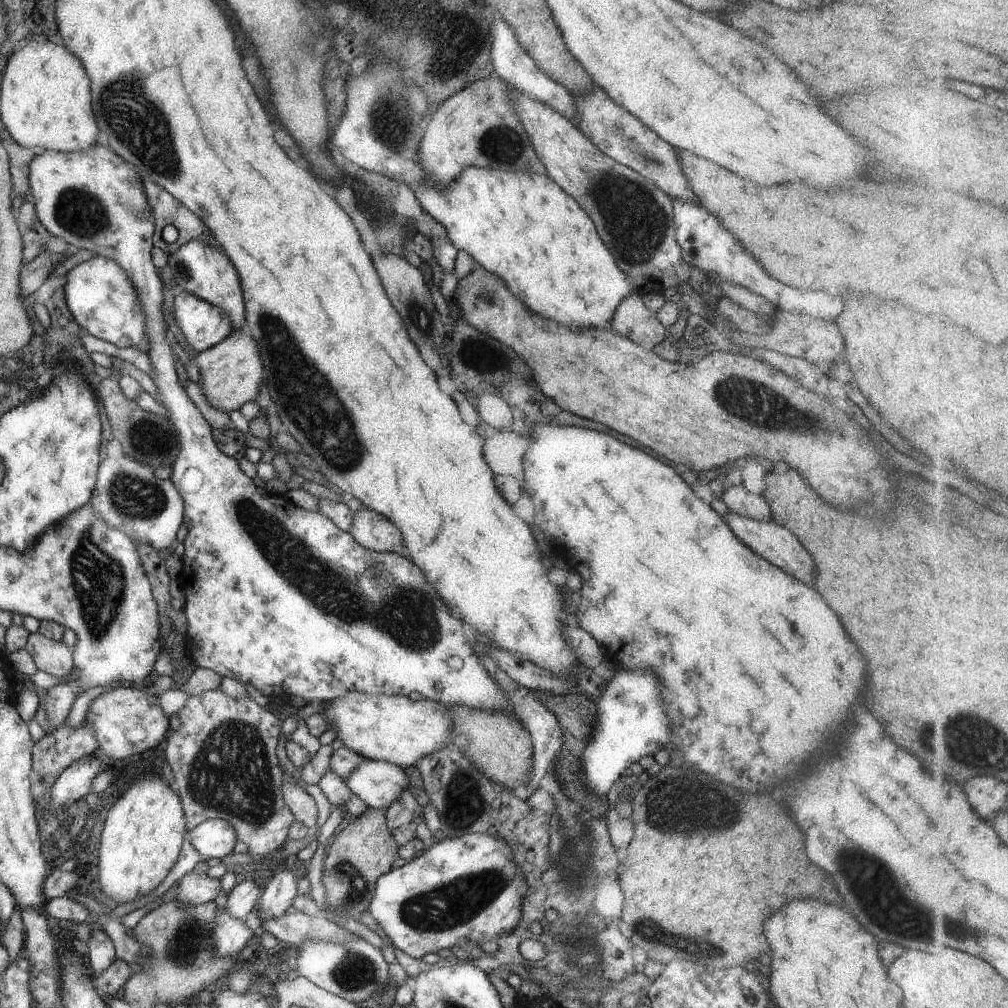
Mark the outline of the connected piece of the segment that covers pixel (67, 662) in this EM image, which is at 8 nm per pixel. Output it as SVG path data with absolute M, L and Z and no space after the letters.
M39 631L29 634L24 649L40 671L60 678L73 670L72 650L61 641L46 638Z

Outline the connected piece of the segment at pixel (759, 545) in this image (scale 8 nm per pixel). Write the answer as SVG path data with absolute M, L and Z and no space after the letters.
M729 510L723 517L726 525L732 530L732 533L745 546L748 546L754 553L762 556L773 566L780 568L789 576L794 576L800 582L812 584L814 580L814 562L806 548L798 541L798 538L785 527L775 524L773 521L758 521L749 517L742 517Z

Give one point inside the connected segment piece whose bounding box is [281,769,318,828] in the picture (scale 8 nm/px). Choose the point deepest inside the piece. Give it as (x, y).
(300, 803)

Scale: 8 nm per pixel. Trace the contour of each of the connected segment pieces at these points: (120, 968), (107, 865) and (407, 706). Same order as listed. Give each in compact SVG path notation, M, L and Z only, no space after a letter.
M118 958L107 970L100 973L93 973L88 964L86 968L87 973L93 976L91 978L93 985L104 1000L114 997L114 994L128 981L134 970L134 967Z
M144 772L134 780L114 802L102 832L100 854L100 888L99 894L111 905L127 903L153 892L166 878L167 873L178 861L183 841L187 836L187 823L184 818L180 796L162 780L156 772Z
M349 691L348 693L343 692L337 698L326 701L325 703L326 704L324 704L322 712L320 712L319 714L326 718L326 722L328 723L329 728L336 731L337 738L342 741L342 743L344 743L345 747L366 759L375 759L376 761L393 763L394 765L397 765L398 767L404 769L406 767L416 765L418 760L422 759L423 757L433 754L435 751L441 750L443 747L451 745L450 738L452 722L449 718L449 713L447 712L447 708L446 706L444 706L444 704L434 701L433 699L426 699L424 697L422 700L411 700L405 695L368 695L367 693L362 693L359 691Z

